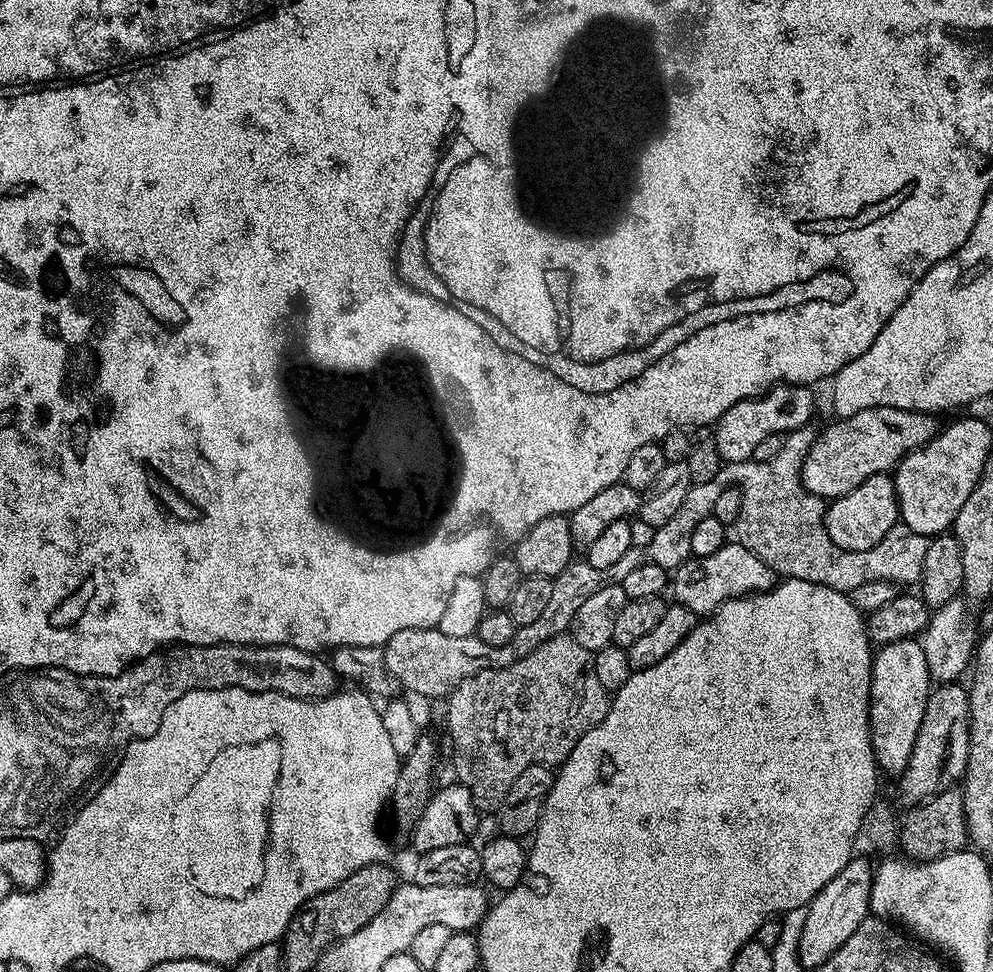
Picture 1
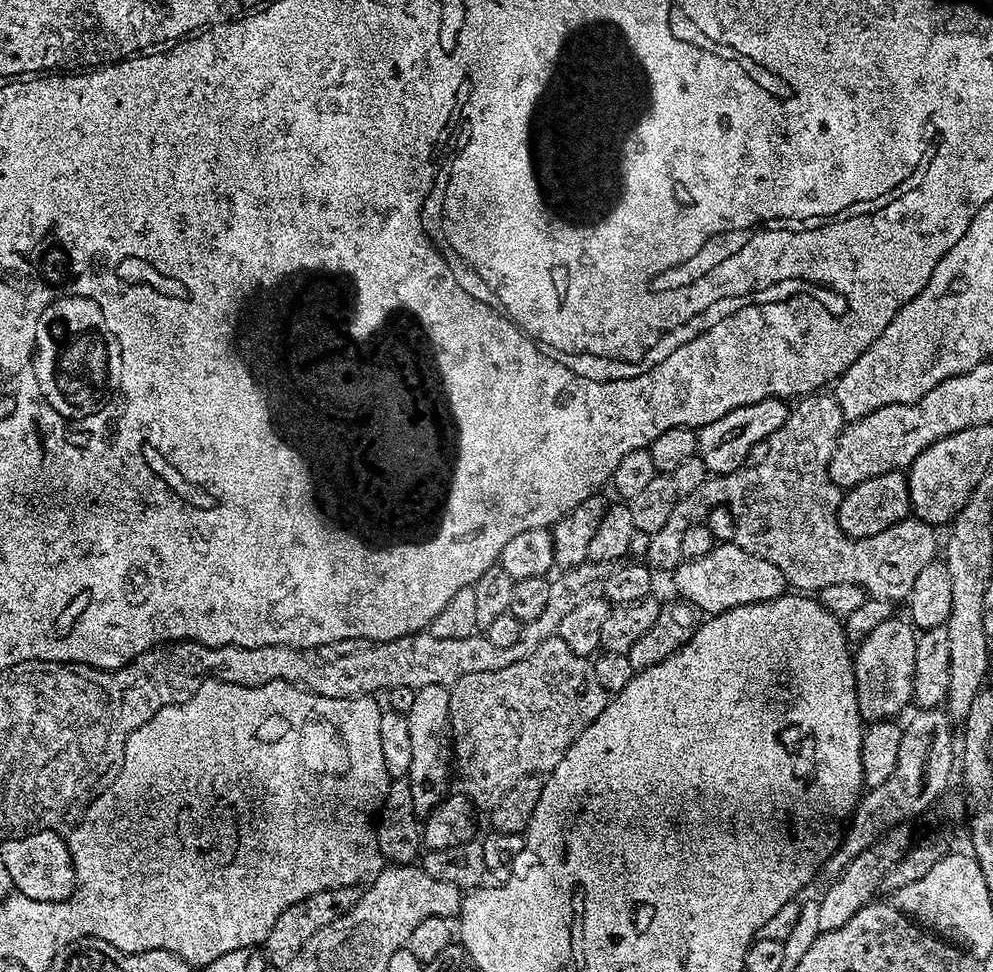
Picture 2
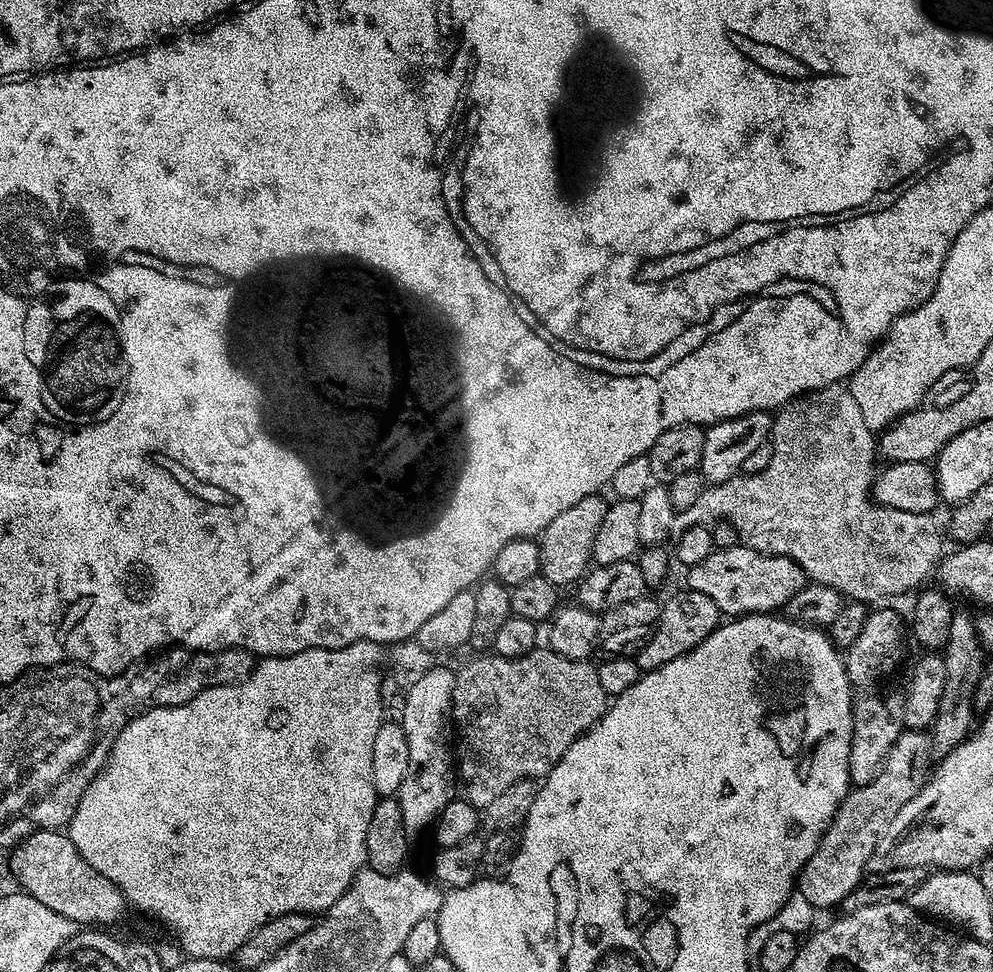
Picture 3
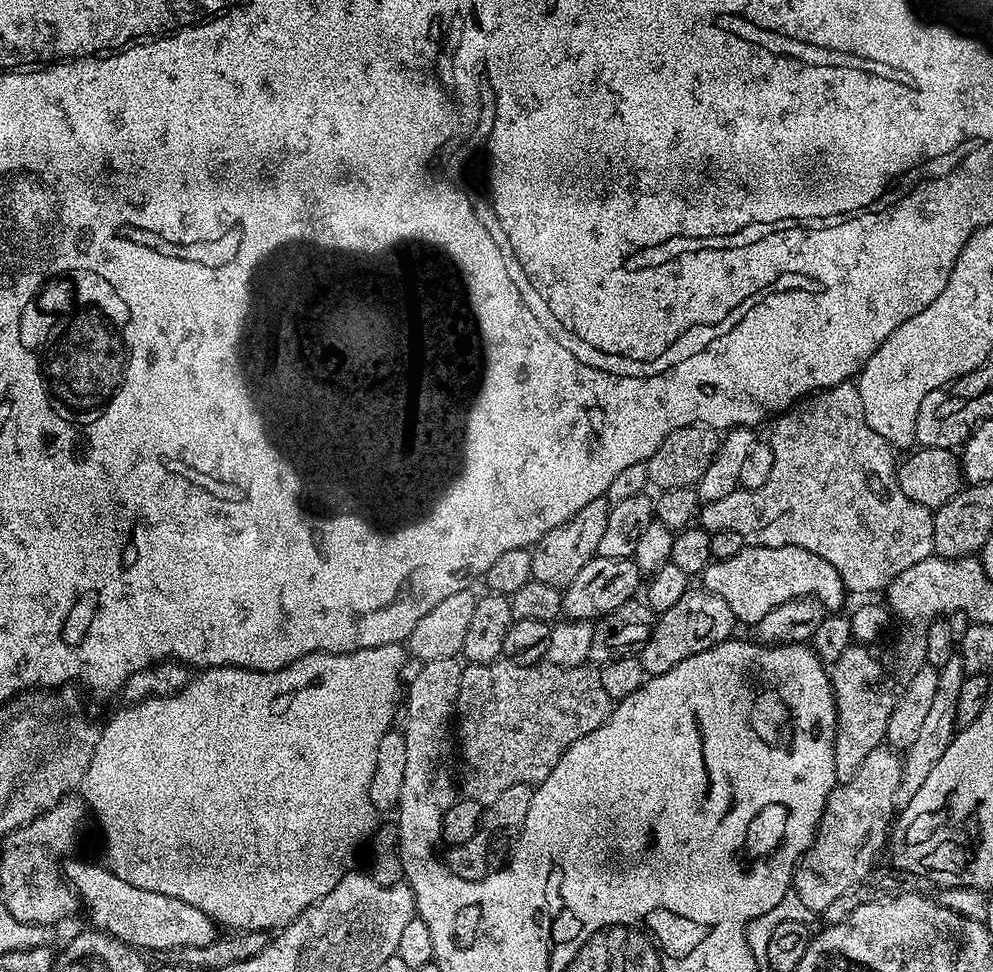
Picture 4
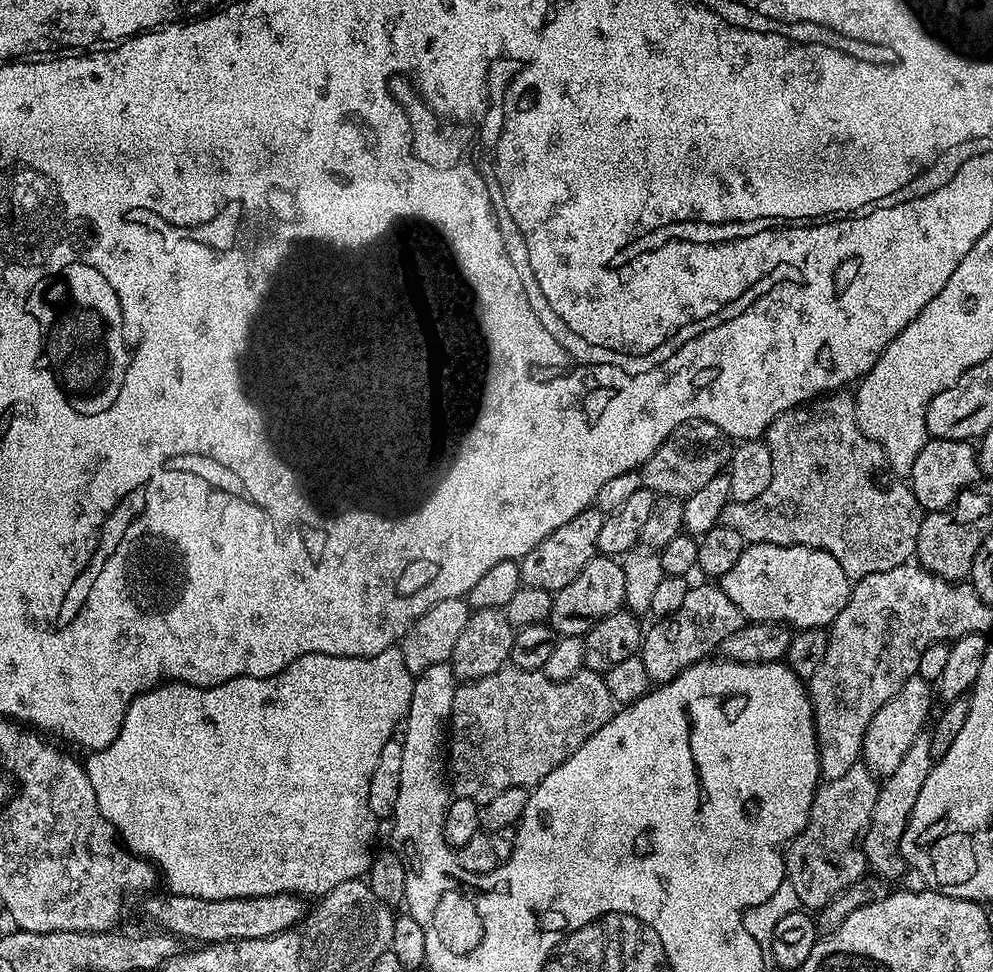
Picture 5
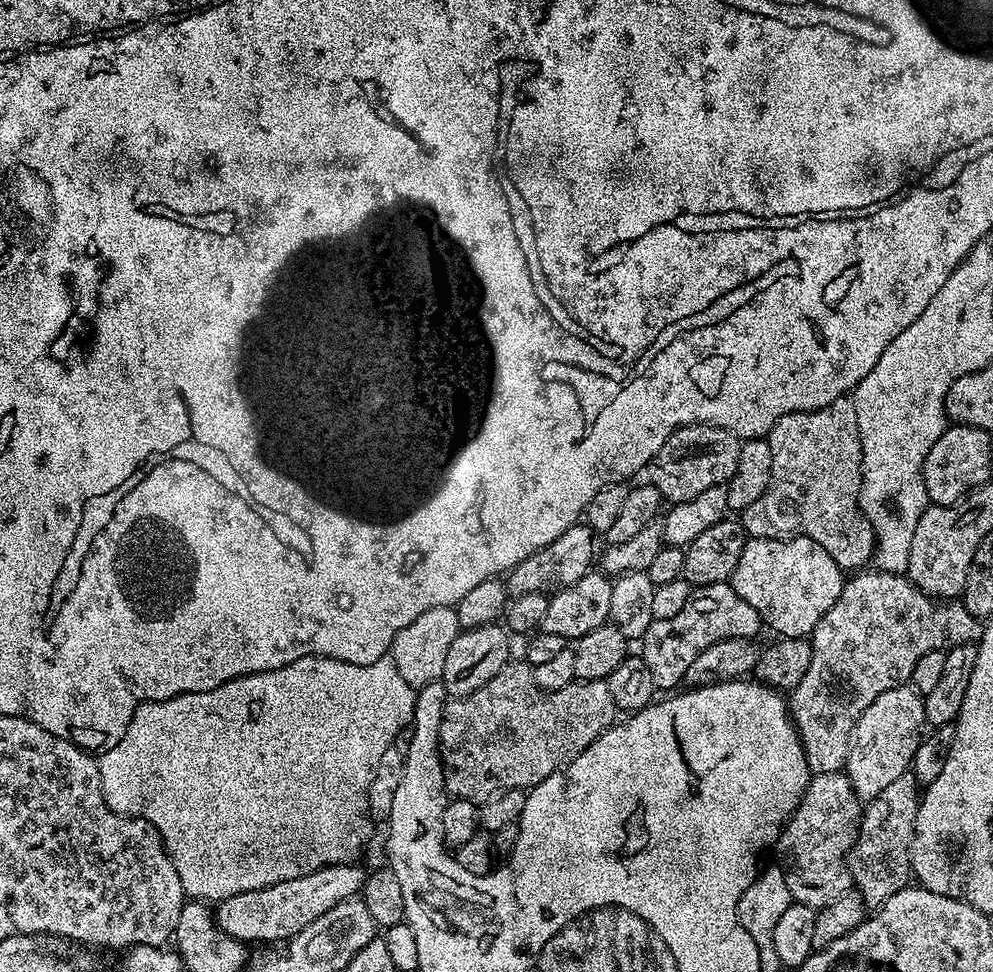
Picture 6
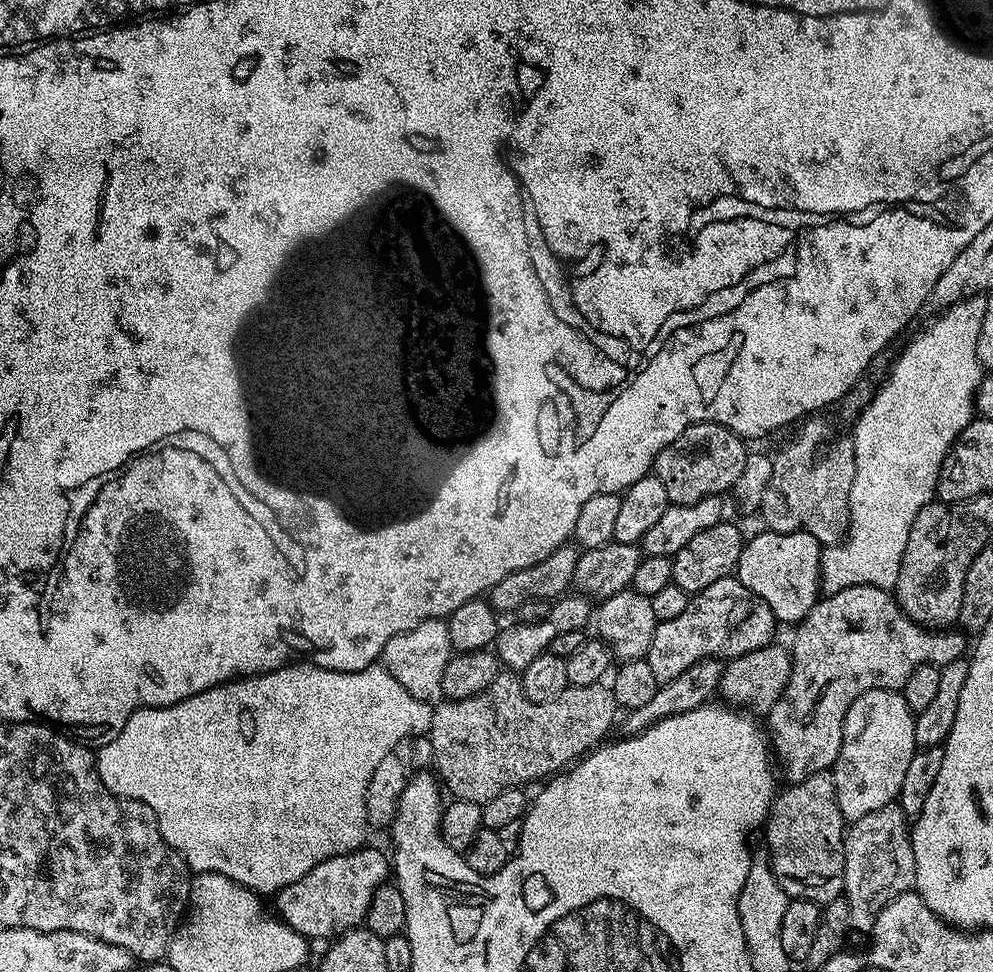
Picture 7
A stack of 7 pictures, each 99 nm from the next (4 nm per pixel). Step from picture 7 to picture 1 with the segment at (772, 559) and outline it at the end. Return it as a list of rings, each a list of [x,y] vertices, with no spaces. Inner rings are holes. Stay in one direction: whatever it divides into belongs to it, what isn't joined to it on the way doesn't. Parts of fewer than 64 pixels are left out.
[[[725,542],[722,550],[714,554],[692,556],[682,566],[678,566],[670,576],[670,592],[673,592],[675,603],[686,606],[686,610],[704,618],[716,611],[727,600],[737,600],[740,596],[751,596],[758,592],[767,592],[778,583],[776,571],[758,554],[754,554],[747,543],[732,544]]]

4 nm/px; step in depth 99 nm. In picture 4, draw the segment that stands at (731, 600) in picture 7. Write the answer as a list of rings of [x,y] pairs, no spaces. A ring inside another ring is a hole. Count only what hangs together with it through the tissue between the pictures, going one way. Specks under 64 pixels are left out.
[[[689,587],[676,605],[656,616],[656,625],[640,649],[638,659],[649,677],[666,674],[666,670],[674,670],[678,662],[686,662],[686,658],[702,654],[702,650],[710,650],[729,639],[733,635],[732,627],[737,627],[737,624],[735,614],[722,598],[704,591],[703,587]]]

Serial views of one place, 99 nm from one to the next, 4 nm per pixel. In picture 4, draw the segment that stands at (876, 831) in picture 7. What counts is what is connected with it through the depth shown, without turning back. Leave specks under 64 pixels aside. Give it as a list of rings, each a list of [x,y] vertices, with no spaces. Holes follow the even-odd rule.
[[[953,658],[938,671],[940,677],[938,678],[938,687],[932,705],[930,705],[930,711],[927,712],[926,719],[922,722],[918,738],[906,749],[902,756],[904,762],[902,766],[902,782],[898,782],[898,794],[896,795],[897,801],[901,805],[908,804],[910,798],[914,798],[914,794],[918,794],[922,782],[926,782],[930,770],[934,770],[934,766],[938,766],[938,758],[942,758],[942,754],[946,754],[950,742],[958,731],[956,726],[958,693],[962,690],[962,682],[966,675],[964,667],[961,666],[959,659]]]

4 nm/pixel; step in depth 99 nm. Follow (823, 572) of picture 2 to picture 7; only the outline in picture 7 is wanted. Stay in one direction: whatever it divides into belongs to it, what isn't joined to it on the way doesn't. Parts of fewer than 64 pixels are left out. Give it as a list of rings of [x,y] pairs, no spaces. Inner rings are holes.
[[[820,418],[805,419],[795,429],[796,437],[789,444],[782,445],[780,453],[775,453],[774,474],[770,478],[770,486],[766,486],[766,494],[762,494],[762,506],[758,516],[759,519],[764,519],[763,527],[767,531],[809,532],[814,534],[814,538],[818,538],[821,546],[831,546],[839,544],[848,535],[850,486],[854,486],[854,446],[851,439],[836,440],[832,448],[826,449],[820,456],[820,443],[827,438],[828,428],[816,419]]]

